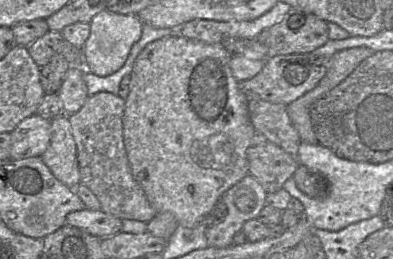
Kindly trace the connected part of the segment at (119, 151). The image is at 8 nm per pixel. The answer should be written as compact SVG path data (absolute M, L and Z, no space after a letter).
M108 92L91 95L83 107L72 115L67 115L72 128L72 135L77 148L80 184L86 186L99 200L101 210L109 215L149 223L157 211L149 203L147 196L134 179L123 140L123 115L125 101L119 96Z

